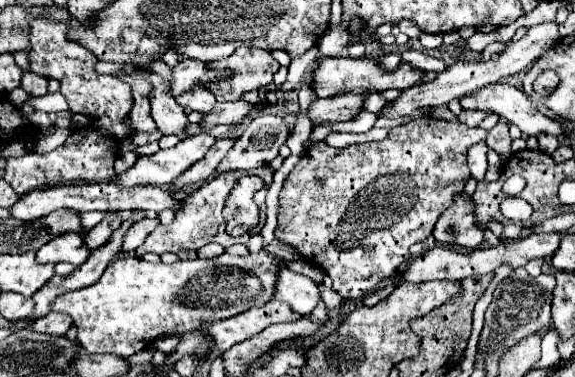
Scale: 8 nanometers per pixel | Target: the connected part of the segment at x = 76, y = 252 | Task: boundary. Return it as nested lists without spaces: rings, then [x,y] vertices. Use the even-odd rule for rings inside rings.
[[[64,233],[42,245],[36,253],[40,263],[72,263],[82,265],[90,255],[84,237],[78,233]]]

